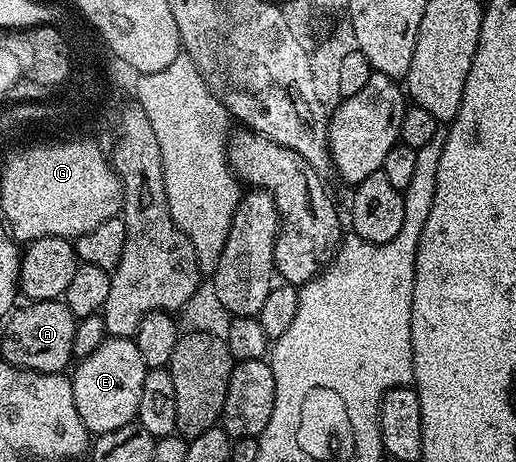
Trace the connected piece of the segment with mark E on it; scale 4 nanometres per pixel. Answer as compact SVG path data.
M107 337L95 351L88 353L88 357L77 360L70 381L72 397L76 397L76 413L80 413L80 421L84 421L91 436L112 433L112 429L120 429L137 420L147 370L133 338Z

